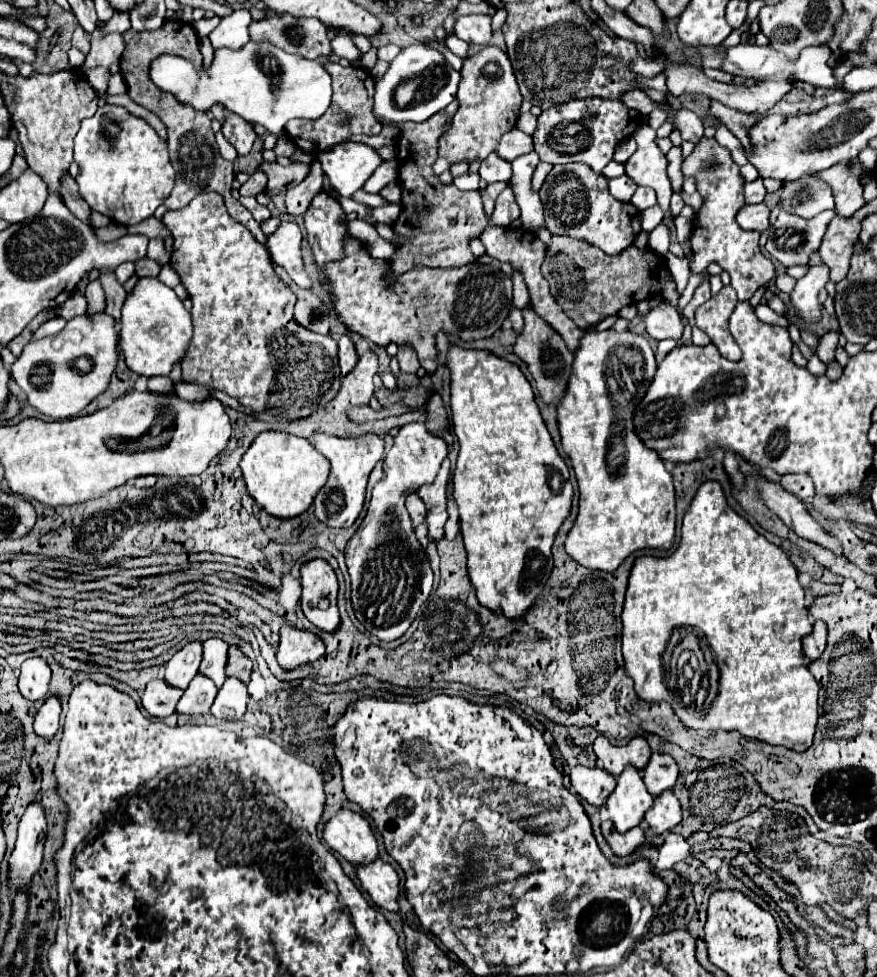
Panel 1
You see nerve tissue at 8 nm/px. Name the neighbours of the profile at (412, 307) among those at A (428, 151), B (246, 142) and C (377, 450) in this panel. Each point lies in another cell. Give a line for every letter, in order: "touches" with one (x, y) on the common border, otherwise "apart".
A: touches (434, 268)
B: apart
C: apart

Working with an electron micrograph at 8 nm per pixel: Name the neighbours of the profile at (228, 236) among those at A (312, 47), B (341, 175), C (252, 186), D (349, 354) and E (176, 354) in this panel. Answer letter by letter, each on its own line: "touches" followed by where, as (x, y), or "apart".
A: apart
B: apart
C: apart
D: touches (337, 358)
E: touches (191, 338)

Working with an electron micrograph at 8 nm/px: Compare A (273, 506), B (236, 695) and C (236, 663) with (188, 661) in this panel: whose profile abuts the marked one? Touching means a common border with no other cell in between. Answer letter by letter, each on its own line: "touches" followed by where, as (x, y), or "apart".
A: apart
B: apart
C: apart

